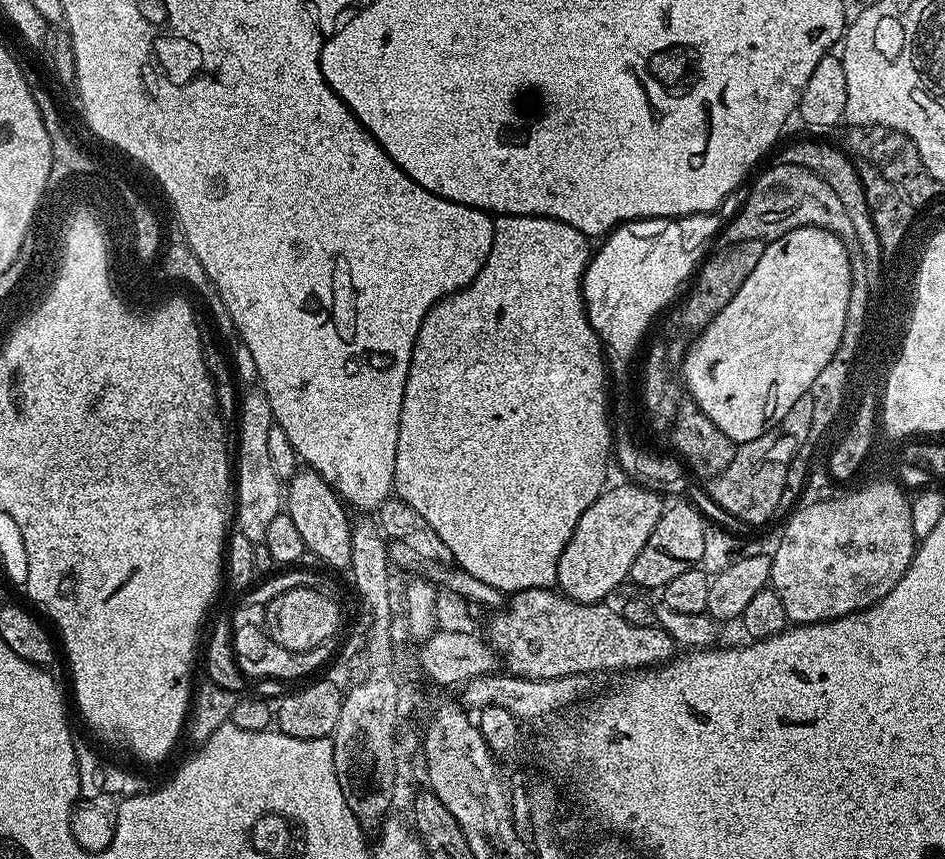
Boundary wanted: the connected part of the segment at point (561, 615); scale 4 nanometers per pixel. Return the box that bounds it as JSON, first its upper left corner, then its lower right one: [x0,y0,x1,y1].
[486,588,674,680]

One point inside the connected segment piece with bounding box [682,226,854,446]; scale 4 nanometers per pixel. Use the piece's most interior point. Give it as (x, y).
(740, 370)

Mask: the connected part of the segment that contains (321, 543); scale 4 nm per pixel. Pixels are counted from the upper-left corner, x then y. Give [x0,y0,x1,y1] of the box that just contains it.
[286,470,352,569]

